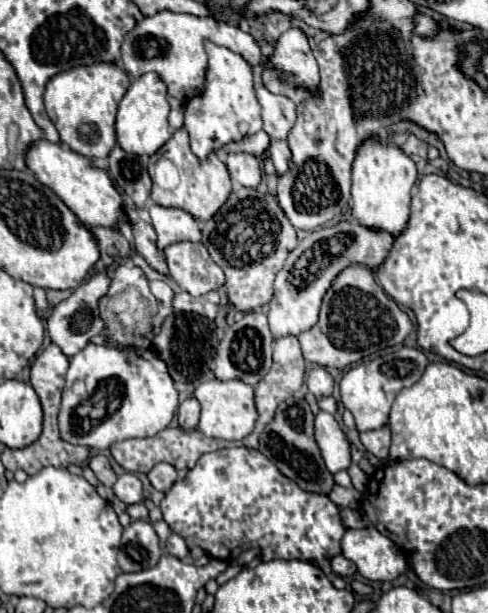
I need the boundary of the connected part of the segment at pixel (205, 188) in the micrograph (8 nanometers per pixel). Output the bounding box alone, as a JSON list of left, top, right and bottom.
[148,128,232,220]

